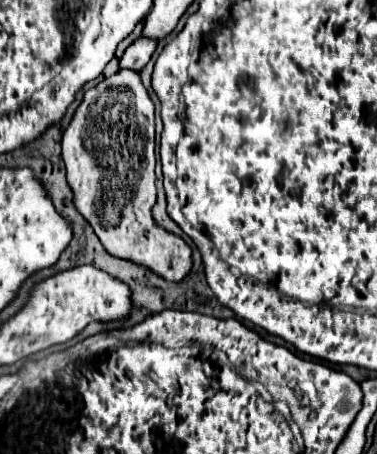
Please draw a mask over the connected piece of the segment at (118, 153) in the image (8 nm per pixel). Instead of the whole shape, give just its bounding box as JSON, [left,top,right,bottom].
[62,69,192,283]

